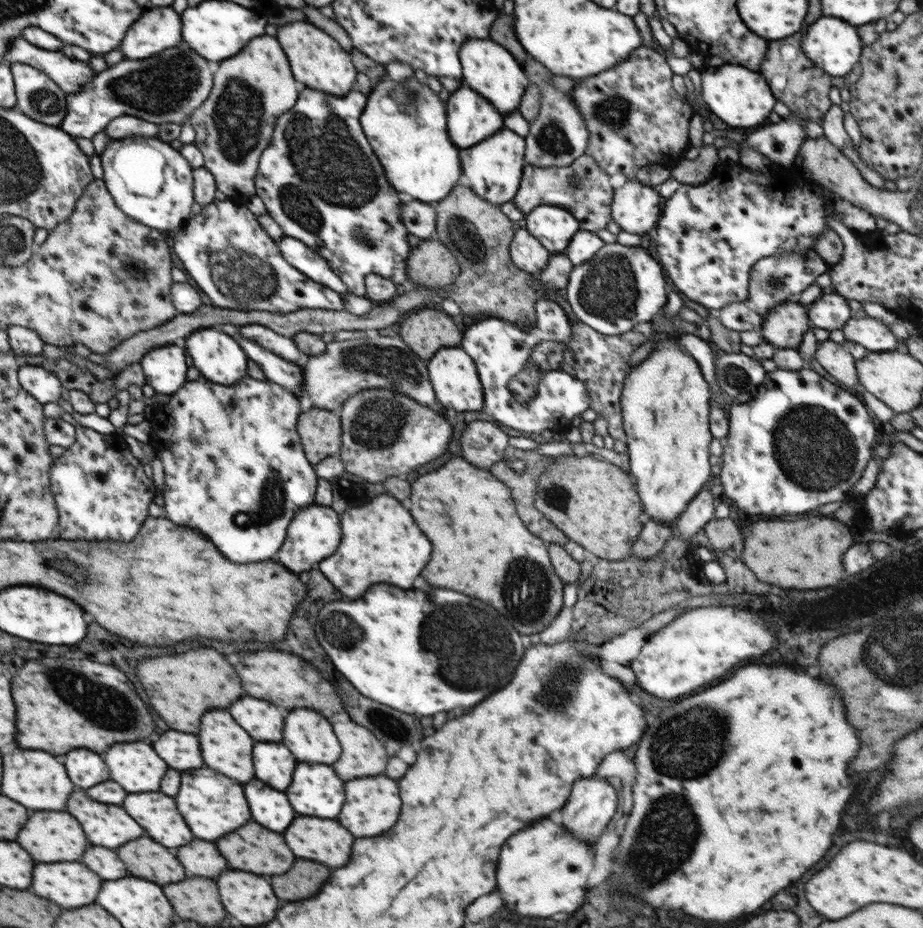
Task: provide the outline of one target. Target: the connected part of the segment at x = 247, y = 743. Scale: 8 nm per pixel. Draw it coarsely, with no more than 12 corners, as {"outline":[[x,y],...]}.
{"outline":[[228,710],[204,716],[208,768],[242,784],[254,778],[254,740]]}

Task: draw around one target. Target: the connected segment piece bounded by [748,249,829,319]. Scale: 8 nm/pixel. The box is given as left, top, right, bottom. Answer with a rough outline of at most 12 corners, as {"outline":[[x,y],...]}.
{"outline":[[816,250],[758,260],[748,299],[763,319],[815,285],[829,265]]}

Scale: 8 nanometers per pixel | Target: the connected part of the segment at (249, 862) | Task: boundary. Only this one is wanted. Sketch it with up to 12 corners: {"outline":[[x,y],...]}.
{"outline":[[256,822],[216,840],[236,870],[284,874],[294,854]]}

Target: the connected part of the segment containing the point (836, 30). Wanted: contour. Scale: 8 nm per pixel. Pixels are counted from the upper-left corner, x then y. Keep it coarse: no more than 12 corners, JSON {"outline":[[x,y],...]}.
{"outline":[[832,16],[804,38],[808,59],[832,76],[859,62],[857,27]]}

